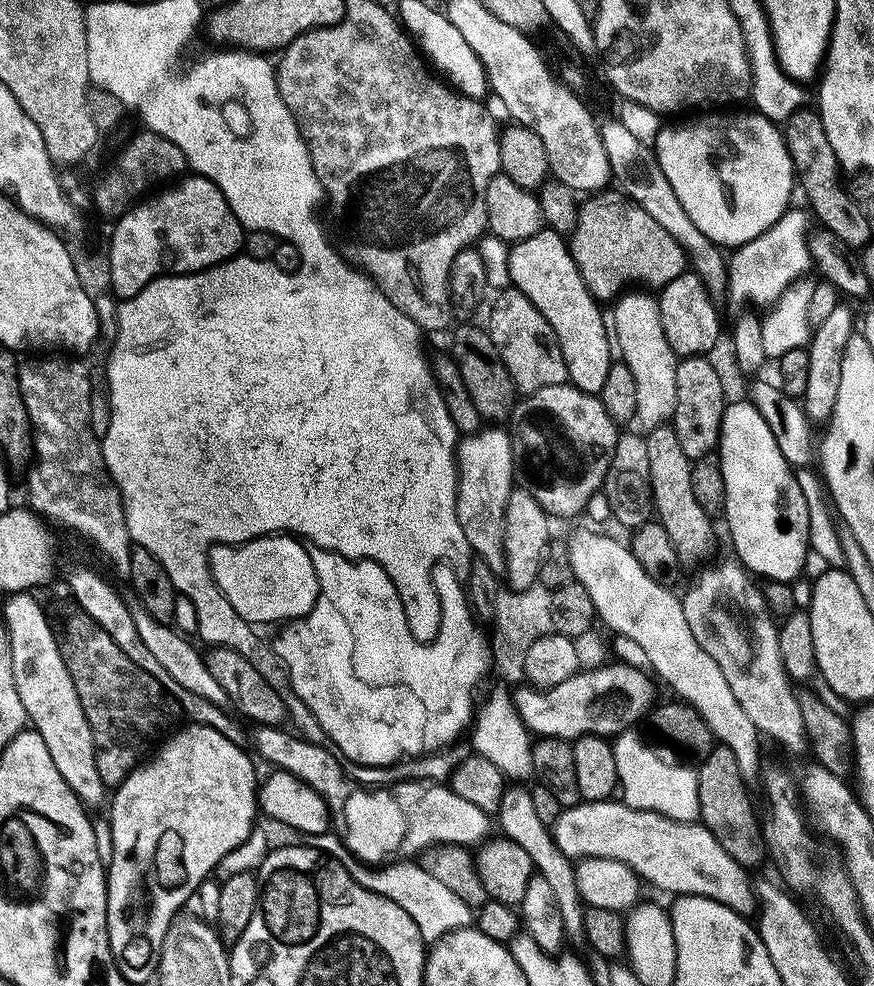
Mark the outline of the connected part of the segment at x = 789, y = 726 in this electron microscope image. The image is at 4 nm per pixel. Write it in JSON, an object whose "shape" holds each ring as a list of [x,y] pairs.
{"shape":[[[739,563],[720,564],[717,568],[710,568],[700,576],[700,581],[689,590],[688,593],[683,593],[682,599],[684,602],[684,609],[686,610],[686,622],[690,622],[690,630],[694,630],[694,638],[698,638],[698,646],[702,646],[702,650],[706,650],[706,654],[710,654],[710,658],[714,658],[714,662],[718,662],[718,666],[722,670],[722,674],[726,674],[726,682],[730,682],[730,690],[734,690],[734,698],[738,698],[738,702],[742,706],[742,710],[746,710],[750,722],[754,722],[754,726],[765,737],[768,736],[772,740],[777,740],[778,743],[784,747],[789,748],[792,752],[809,751],[809,739],[806,730],[806,723],[803,721],[802,710],[800,709],[800,701],[798,693],[796,694],[793,681],[790,679],[788,671],[784,668],[782,662],[782,650],[780,649],[780,630],[777,621],[774,619],[771,610],[766,606],[766,598],[762,591],[761,585],[753,579],[747,568],[741,566]]]}

